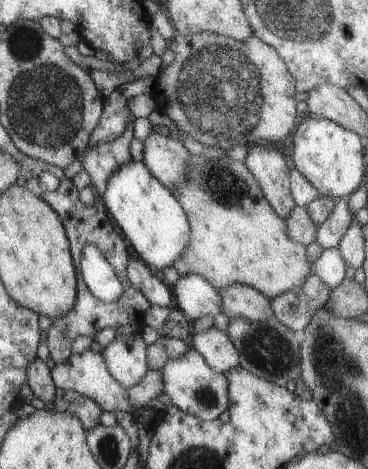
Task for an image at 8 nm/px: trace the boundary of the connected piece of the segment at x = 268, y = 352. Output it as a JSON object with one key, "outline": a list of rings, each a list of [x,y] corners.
{"outline":[[[275,316],[266,322],[250,322],[246,318],[233,317],[225,333],[232,340],[234,348],[238,350],[239,365],[250,374],[254,374],[256,378],[281,387],[286,387],[288,382],[300,378],[300,335],[282,324]]]}

